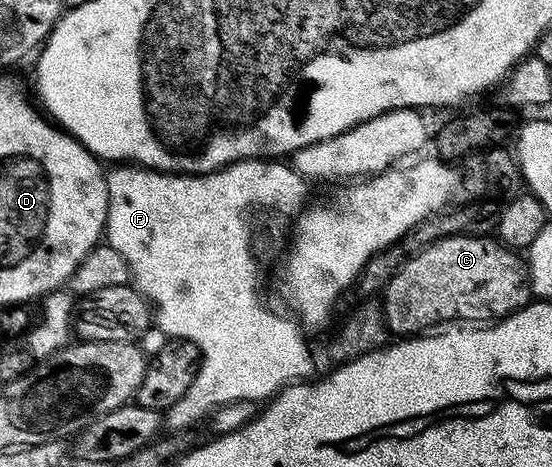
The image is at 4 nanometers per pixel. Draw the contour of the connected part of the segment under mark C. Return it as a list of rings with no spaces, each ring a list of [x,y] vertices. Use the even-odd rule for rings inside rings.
[[[484,234],[447,236],[435,240],[416,255],[410,255],[384,287],[383,297],[384,323],[397,337],[412,337],[426,329],[436,328],[440,319],[481,325],[486,321],[504,319],[531,302],[529,265],[516,250],[496,238]]]

